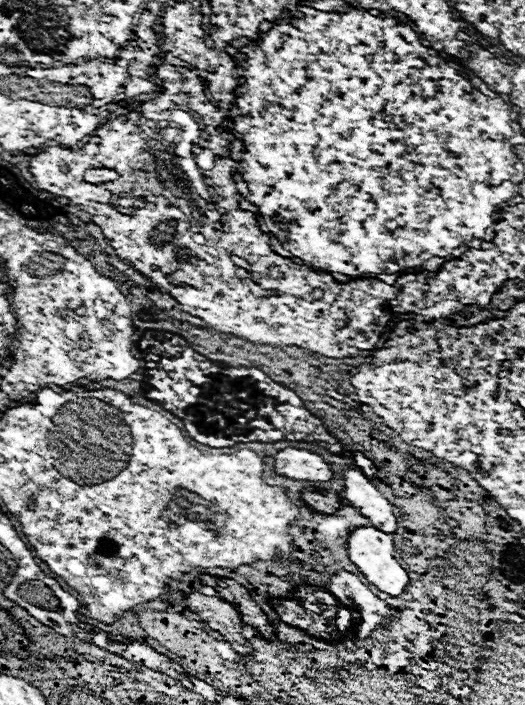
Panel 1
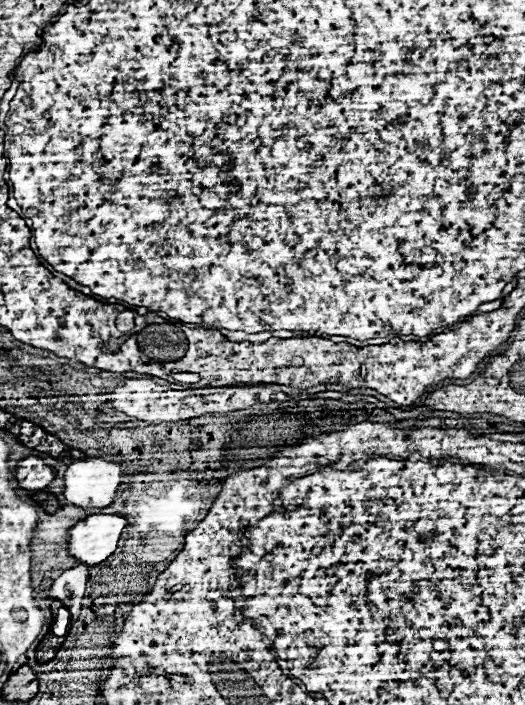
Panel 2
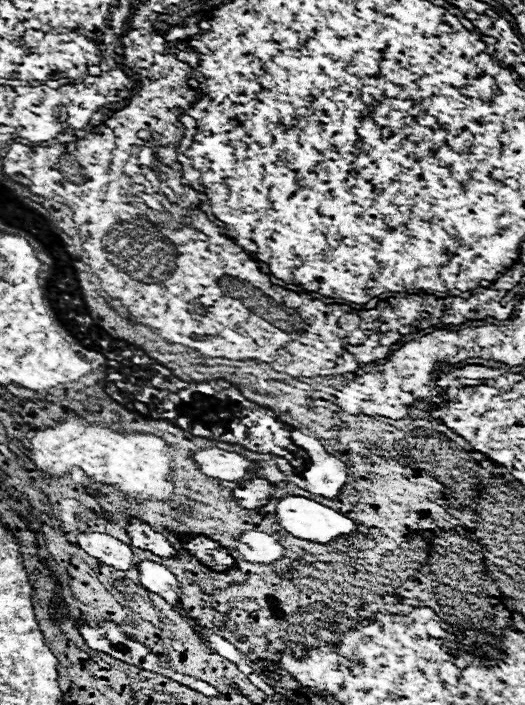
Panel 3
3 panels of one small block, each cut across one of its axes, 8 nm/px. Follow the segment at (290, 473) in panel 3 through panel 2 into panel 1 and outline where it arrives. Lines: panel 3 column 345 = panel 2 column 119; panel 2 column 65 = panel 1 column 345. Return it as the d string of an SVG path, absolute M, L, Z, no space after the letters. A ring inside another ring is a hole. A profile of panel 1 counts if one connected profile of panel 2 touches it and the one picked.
M352 468L344 474L344 490L340 492L340 498L346 498L356 508L360 508L360 512L372 522L374 528L380 528L388 534L398 532L398 520L392 512L394 506L372 486L372 482L358 468Z

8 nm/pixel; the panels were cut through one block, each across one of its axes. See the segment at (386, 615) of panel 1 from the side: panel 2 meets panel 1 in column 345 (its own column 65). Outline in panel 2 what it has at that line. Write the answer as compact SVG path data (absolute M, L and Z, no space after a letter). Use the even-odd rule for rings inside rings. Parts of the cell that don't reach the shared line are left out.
M76 564L74 568L64 570L52 584L50 588L50 598L60 600L72 614L72 620L78 618L80 608L82 608L82 598L86 592L86 582L88 582L90 566L86 564Z

